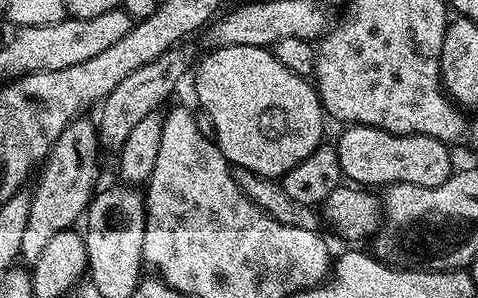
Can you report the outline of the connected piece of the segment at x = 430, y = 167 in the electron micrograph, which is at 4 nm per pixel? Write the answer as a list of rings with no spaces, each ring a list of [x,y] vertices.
[[[347,125],[337,140],[341,171],[348,182],[360,187],[386,187],[413,183],[417,187],[441,187],[451,178],[451,153],[444,142],[429,135],[390,133],[368,125]]]

